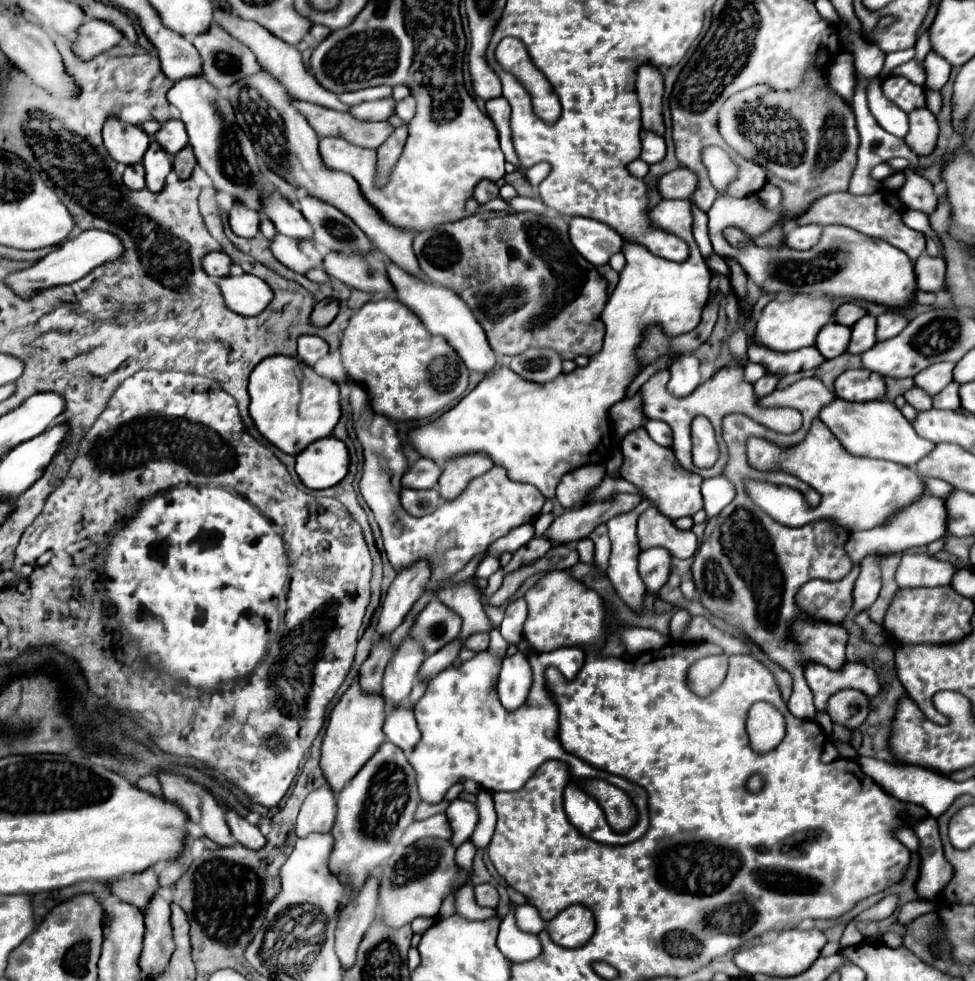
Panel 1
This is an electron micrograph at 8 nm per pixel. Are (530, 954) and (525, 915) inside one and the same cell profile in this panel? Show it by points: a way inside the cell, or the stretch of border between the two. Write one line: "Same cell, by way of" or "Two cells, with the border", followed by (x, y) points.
Two cells, with the border (513, 907), (516, 926), (518, 926), (518, 928), (520, 928), (520, 930), (523, 930), (524, 932), (529, 932), (530, 934), (538, 935)

